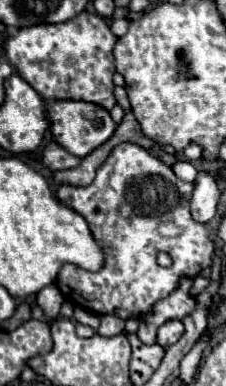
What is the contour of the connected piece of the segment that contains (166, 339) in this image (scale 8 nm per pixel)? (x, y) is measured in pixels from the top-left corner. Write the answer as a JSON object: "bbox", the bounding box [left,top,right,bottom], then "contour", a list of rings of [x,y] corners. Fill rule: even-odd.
{"bbox":[157,320,185,348],"contour":[[[167,320],[167,322],[161,324],[159,330],[157,330],[157,344],[163,346],[163,348],[175,344],[175,342],[181,338],[183,330],[185,330],[185,328],[183,328],[183,322],[181,322],[181,320]]]}

